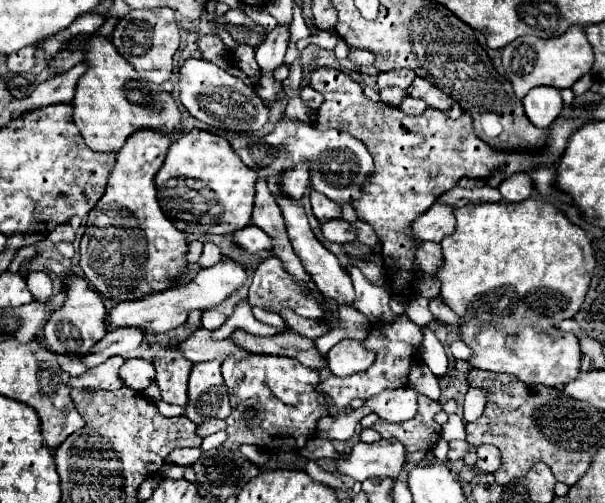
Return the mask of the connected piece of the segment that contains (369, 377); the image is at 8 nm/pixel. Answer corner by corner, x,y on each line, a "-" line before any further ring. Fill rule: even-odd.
404,314
398,316
398,320
394,324
376,324
370,330
370,336
364,340
366,348
376,352
376,362
360,374
352,374
346,378
338,378
338,376
330,376
328,380
318,384
318,390
326,396
330,396
336,404
338,410
350,410
350,402
354,398
362,398
368,400
374,394
380,394
384,390
392,390
392,388
400,388
408,384
408,370
416,358
416,350
420,348
422,342
422,328
412,324

